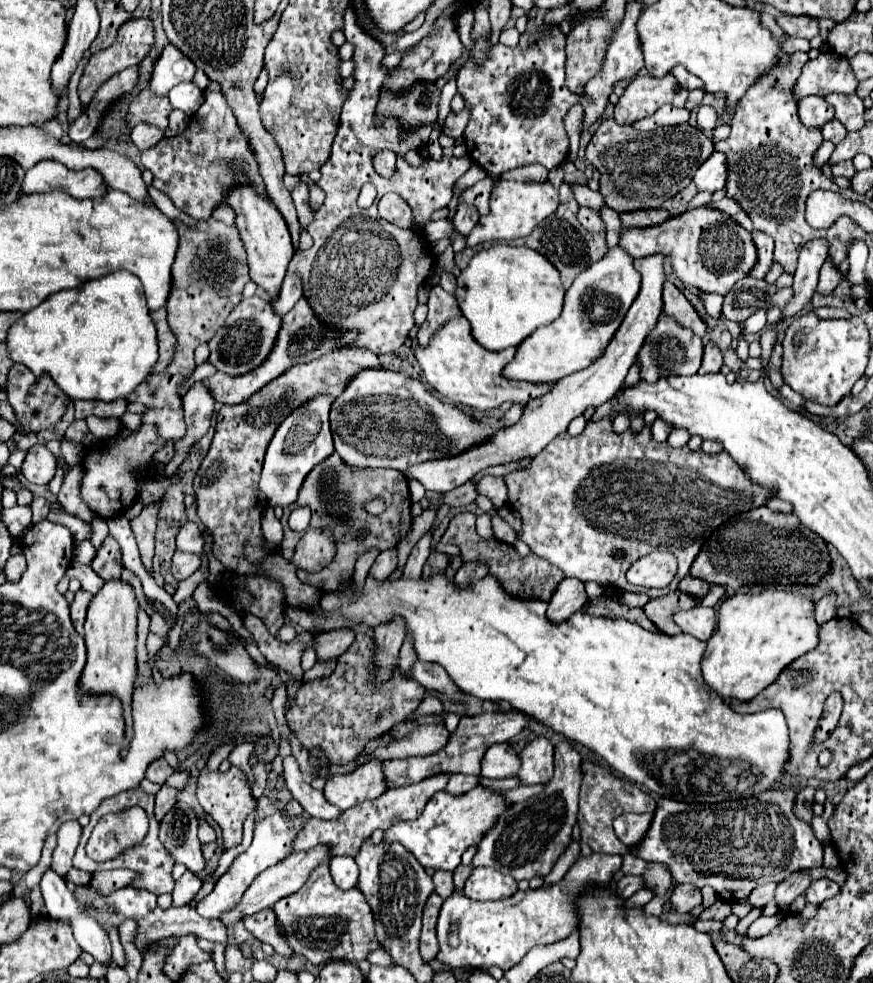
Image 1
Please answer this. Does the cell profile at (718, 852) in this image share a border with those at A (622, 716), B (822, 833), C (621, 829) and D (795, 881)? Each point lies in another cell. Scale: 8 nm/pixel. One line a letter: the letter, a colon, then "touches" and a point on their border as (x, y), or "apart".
A: touches (766, 790)
B: touches (814, 833)
C: touches (645, 833)
D: touches (792, 873)

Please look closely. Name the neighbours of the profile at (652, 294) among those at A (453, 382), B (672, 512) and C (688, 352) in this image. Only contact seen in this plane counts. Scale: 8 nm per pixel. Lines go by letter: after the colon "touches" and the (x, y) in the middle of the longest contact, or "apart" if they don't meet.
A: touches (541, 395)
B: touches (548, 442)
C: touches (647, 334)

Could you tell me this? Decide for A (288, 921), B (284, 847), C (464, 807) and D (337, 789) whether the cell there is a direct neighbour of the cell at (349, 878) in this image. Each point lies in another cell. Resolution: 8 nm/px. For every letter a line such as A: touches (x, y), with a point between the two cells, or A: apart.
A: touches (336, 884)
B: apart
C: apart
D: apart

